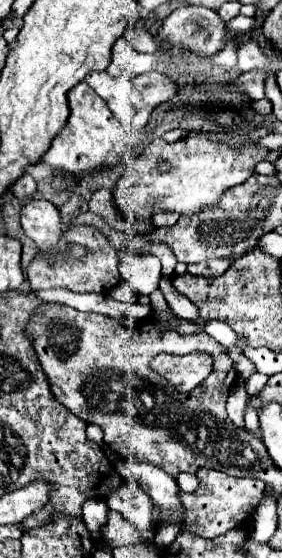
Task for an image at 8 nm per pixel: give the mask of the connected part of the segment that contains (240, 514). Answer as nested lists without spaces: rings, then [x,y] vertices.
[[[198,469],[196,473],[200,487],[194,493],[178,493],[178,499],[182,499],[182,529],[183,532],[214,539],[224,535],[236,525],[242,525],[248,521],[248,517],[258,507],[262,495],[264,495],[264,481],[256,479],[238,479],[230,477],[228,473],[216,471],[216,469]]]

